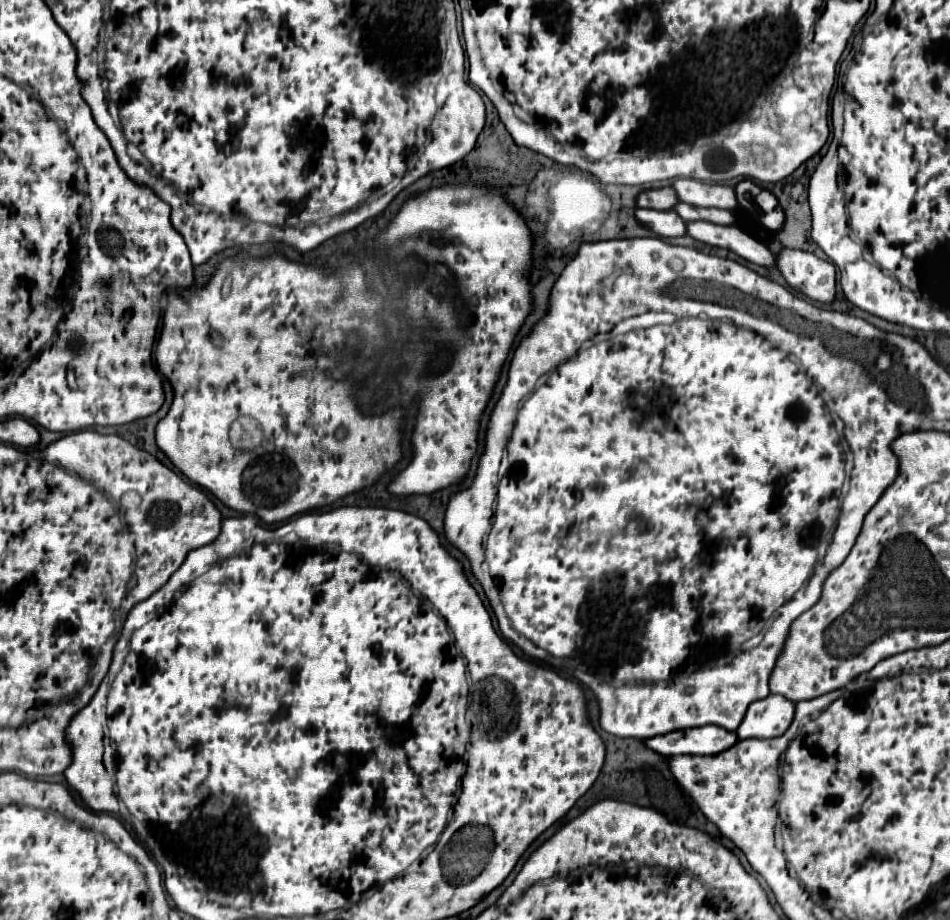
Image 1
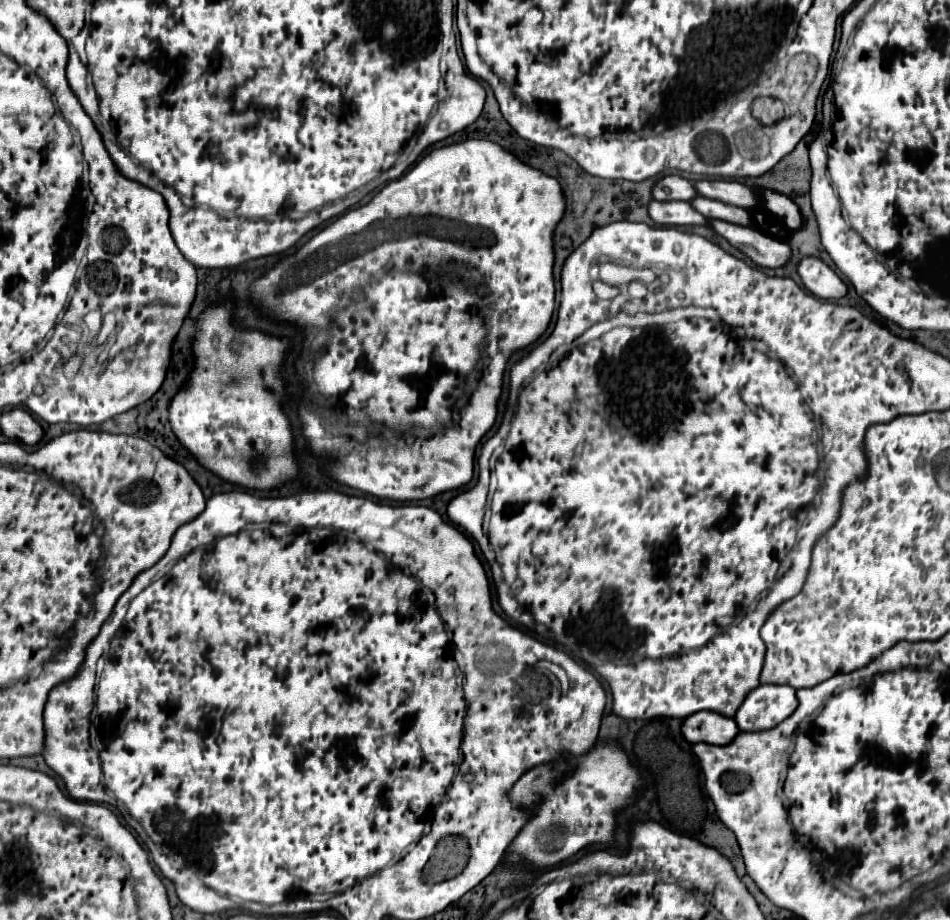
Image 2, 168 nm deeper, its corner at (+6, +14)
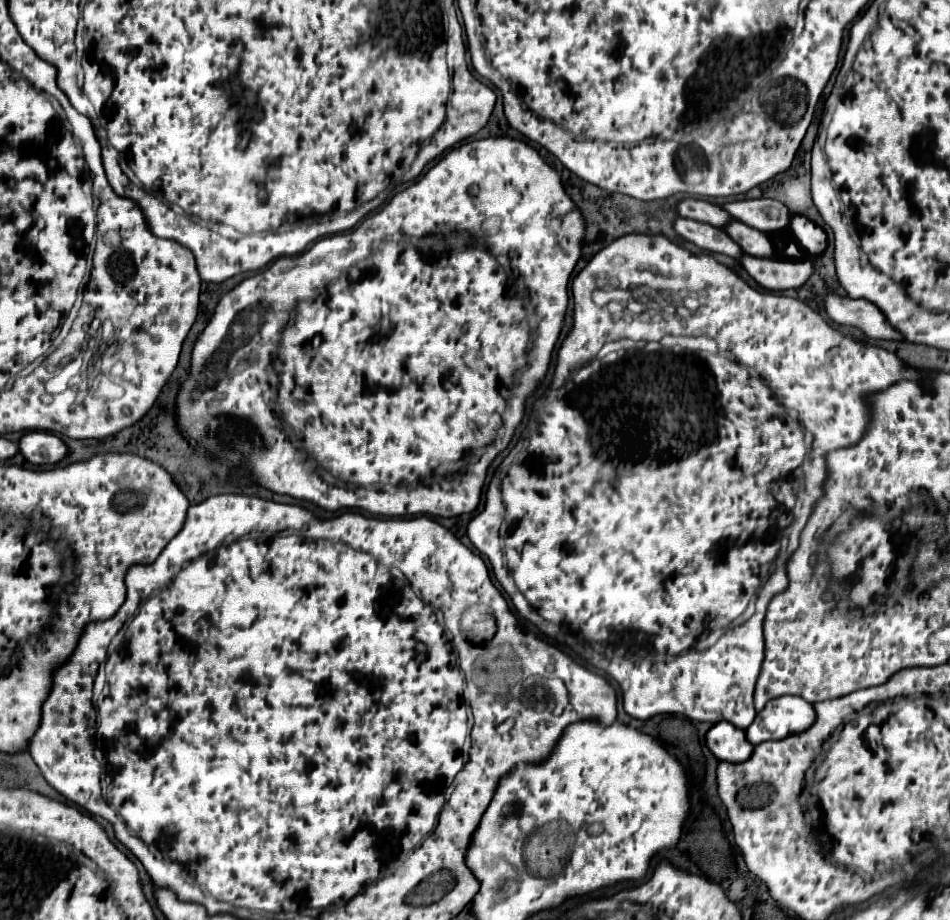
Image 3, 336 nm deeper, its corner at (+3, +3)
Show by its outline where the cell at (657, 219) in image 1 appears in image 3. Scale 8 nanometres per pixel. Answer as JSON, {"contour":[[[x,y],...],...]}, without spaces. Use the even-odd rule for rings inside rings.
{"contour":[[[678,219],[674,223],[674,229],[678,231],[678,235],[682,235],[686,241],[694,243],[696,247],[710,251],[710,253],[722,253],[728,255],[736,261],[742,259],[742,249],[728,237],[728,233],[724,229],[716,229],[692,219]]]}

